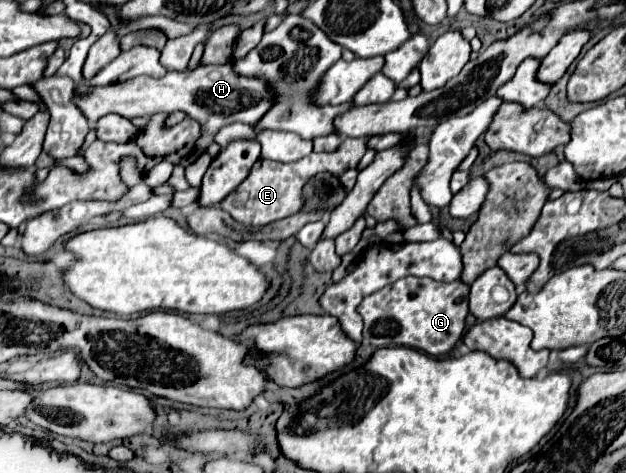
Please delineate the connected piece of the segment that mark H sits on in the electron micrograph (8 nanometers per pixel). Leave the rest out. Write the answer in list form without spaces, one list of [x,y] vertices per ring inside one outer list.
[[[199,65],[195,71],[169,71],[161,79],[151,77],[135,77],[125,83],[115,83],[107,87],[83,87],[83,95],[75,97],[75,103],[89,119],[89,123],[97,123],[101,117],[109,113],[117,113],[125,119],[131,117],[149,117],[153,113],[173,113],[185,111],[189,117],[197,119],[203,125],[203,137],[199,139],[199,151],[205,151],[209,143],[213,143],[213,135],[229,123],[241,121],[251,127],[257,125],[259,117],[267,113],[271,107],[271,85],[263,81],[263,77],[243,77],[233,71],[233,67],[225,65]]]

